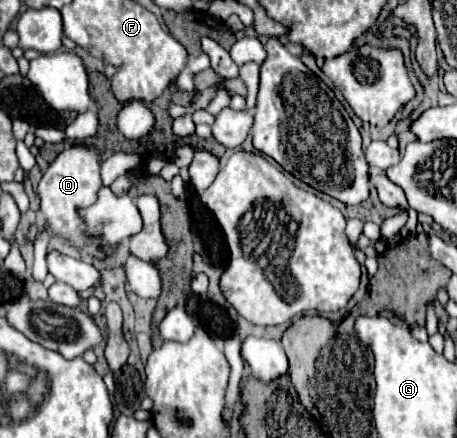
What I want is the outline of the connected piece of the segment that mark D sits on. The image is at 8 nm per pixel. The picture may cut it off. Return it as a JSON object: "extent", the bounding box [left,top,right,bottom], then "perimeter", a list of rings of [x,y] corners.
{"extent":[36,144,102,246],"perimeter":[[[70,144],[54,158],[36,188],[40,196],[40,214],[46,218],[52,234],[62,234],[72,246],[84,246],[92,242],[92,238],[84,236],[84,222],[78,214],[78,208],[86,208],[96,202],[96,192],[102,186],[100,166],[100,154],[94,146]]]}

